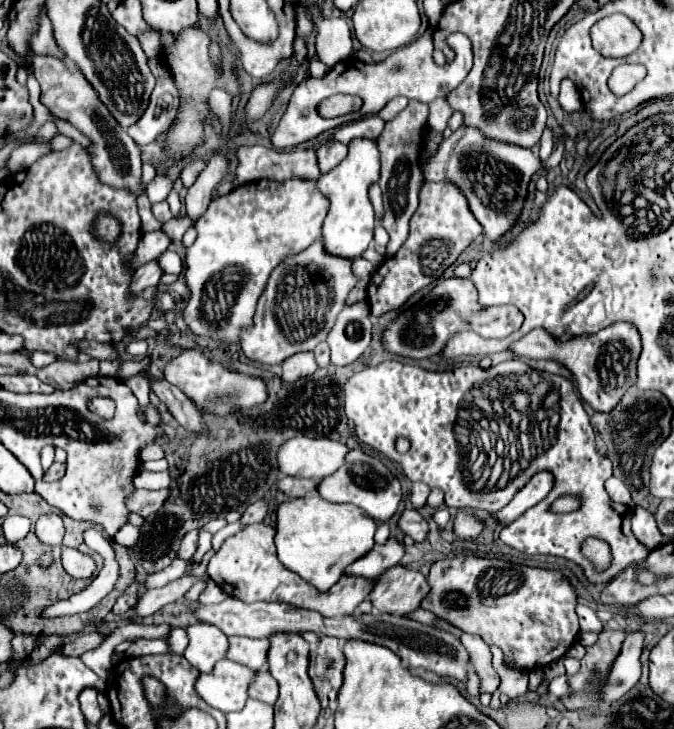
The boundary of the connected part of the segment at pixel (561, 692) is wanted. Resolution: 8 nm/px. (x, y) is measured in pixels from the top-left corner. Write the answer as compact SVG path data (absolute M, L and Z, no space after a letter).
M562 675L562 677L552 679L548 691L550 691L552 695L556 695L556 697L564 697L564 695L568 695L568 691L570 691L570 687L568 687L568 677Z

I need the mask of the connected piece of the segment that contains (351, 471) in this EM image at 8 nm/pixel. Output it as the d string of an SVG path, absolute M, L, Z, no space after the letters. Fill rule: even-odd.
M352 449L346 455L344 465L334 475L320 481L318 493L330 503L356 505L356 507L364 509L376 521L388 521L398 511L400 501L402 501L400 481L390 473L390 469L384 463L380 463L378 457L370 457L368 453L364 453L360 449Z

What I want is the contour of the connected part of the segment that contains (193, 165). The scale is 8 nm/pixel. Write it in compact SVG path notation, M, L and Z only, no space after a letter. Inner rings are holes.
M196 159L196 161L186 163L184 169L182 169L182 173L180 173L180 177L182 177L182 181L184 181L184 187L190 187L190 185L196 181L196 177L198 177L198 173L200 173L202 169L204 169L204 161L202 161L202 159Z

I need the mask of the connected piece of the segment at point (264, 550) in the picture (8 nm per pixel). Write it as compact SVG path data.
M254 523L244 527L238 535L228 537L216 555L208 563L208 575L224 589L224 593L234 595L244 603L254 601L280 601L288 605L318 611L324 617L342 617L356 611L356 607L372 593L376 579L364 579L360 575L342 575L328 591L320 593L308 581L300 579L278 561L274 545L276 529L266 523Z

